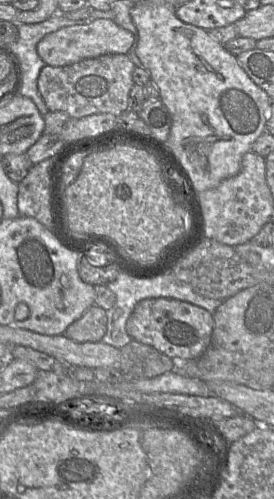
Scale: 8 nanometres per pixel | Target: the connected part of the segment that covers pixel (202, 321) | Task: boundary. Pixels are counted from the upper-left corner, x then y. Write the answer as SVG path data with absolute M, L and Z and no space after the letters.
M156 297L156 298L146 298L143 299L141 301L139 301L132 313L130 314L130 316L128 317L127 321L126 321L126 332L127 334L135 341L149 345L153 348L155 348L156 350L158 350L159 352L165 354L166 356L170 357L172 360L174 360L175 362L175 369L177 366L178 362L184 362L190 359L194 359L199 357L209 346L210 342L211 342L211 334L213 331L213 326L214 326L214 318L213 318L213 314L211 314L209 311L205 310L204 308L195 306L191 303L185 302L185 301L181 301L181 300L177 300L177 299L173 299L173 298L163 298L163 297Z

